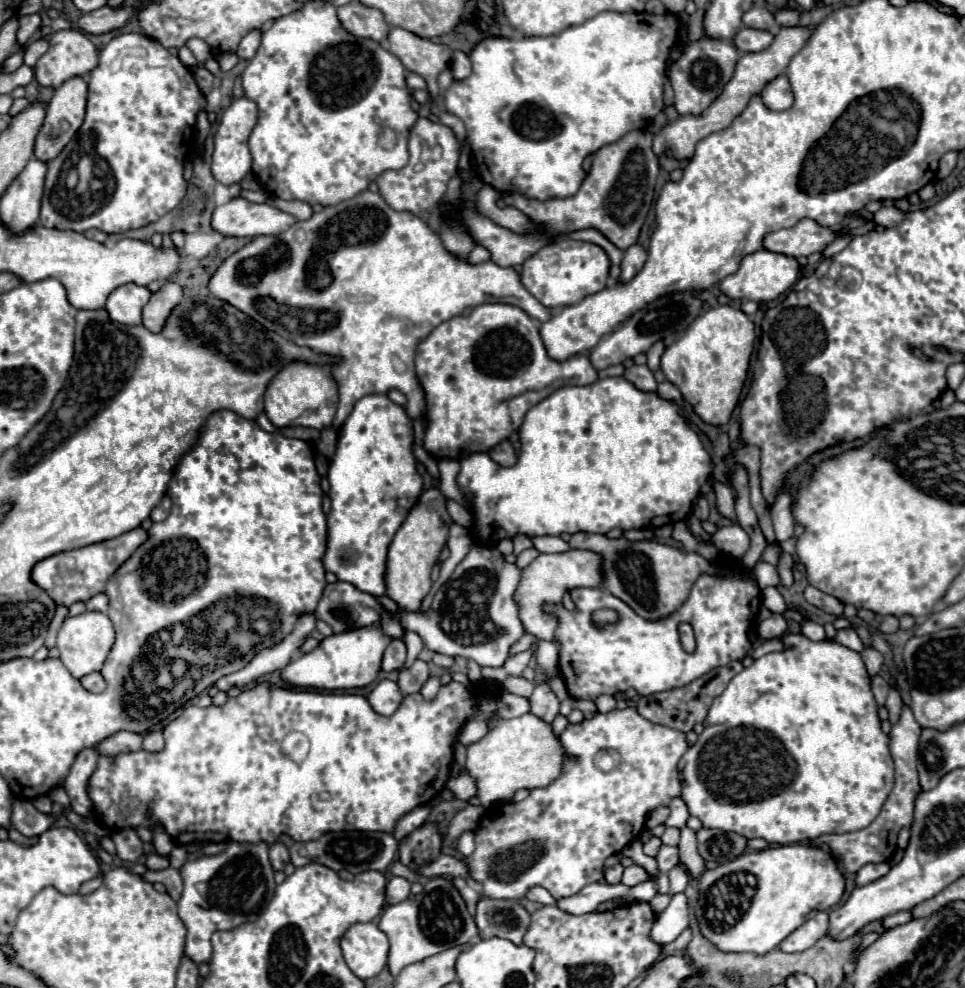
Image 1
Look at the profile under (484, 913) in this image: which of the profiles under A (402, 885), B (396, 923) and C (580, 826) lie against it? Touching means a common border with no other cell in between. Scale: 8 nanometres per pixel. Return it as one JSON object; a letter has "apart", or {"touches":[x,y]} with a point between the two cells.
{"A":"apart","B":{"touches":[476,925]},"C":{"touches":[500,899]}}

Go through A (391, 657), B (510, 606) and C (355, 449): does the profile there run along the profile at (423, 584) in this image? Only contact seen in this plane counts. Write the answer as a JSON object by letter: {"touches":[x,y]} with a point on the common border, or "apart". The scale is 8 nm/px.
{"A":"apart","B":{"touches":[411,611]},"C":{"touches":[391,540]}}

